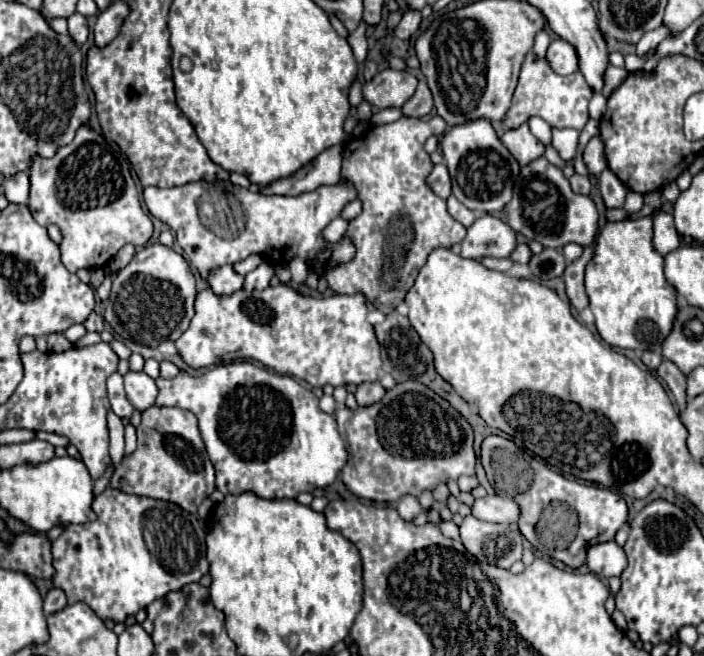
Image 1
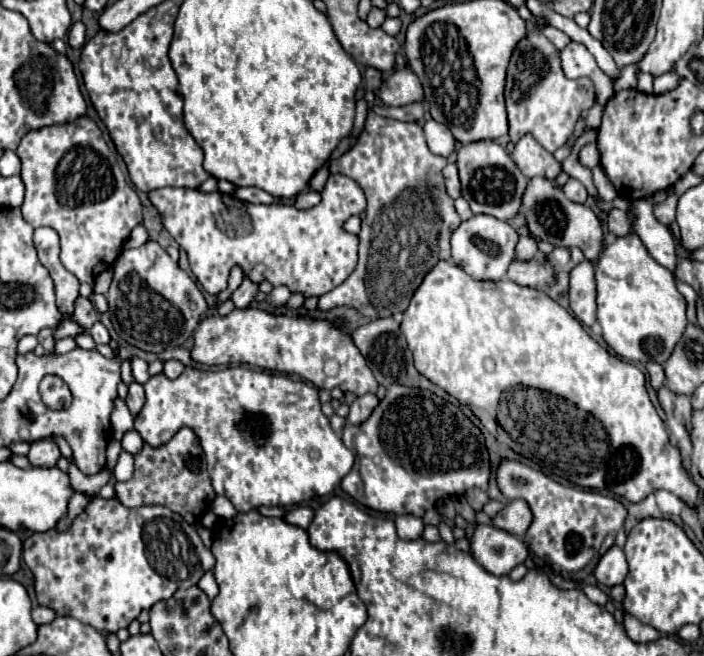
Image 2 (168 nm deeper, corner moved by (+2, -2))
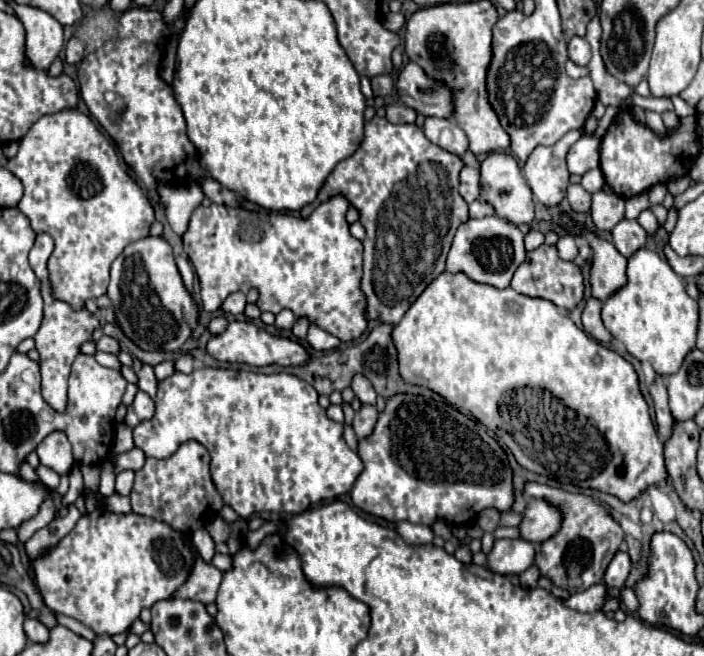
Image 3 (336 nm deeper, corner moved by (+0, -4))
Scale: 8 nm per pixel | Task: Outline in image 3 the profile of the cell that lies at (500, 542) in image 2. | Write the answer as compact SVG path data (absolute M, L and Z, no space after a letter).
M497 539L487 555L487 567L501 575L521 575L533 565L535 547L533 543L517 539Z

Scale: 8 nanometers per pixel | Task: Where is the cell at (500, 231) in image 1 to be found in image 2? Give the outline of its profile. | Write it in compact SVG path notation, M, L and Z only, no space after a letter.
M473 215L463 221L451 235L451 257L455 265L459 265L467 275L477 281L499 281L505 277L507 267L515 259L515 245L519 241L517 231L497 217L489 215Z

